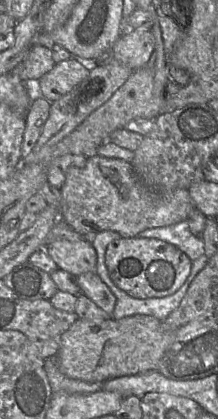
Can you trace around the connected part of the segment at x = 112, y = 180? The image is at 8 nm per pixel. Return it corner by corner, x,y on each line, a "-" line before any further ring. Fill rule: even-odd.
94,155
82,168
70,167
61,193
59,218
84,238
101,231
114,231
121,237
137,237
149,228
164,227
186,220
195,210
185,189
159,193
147,187
136,175
131,163
117,158

